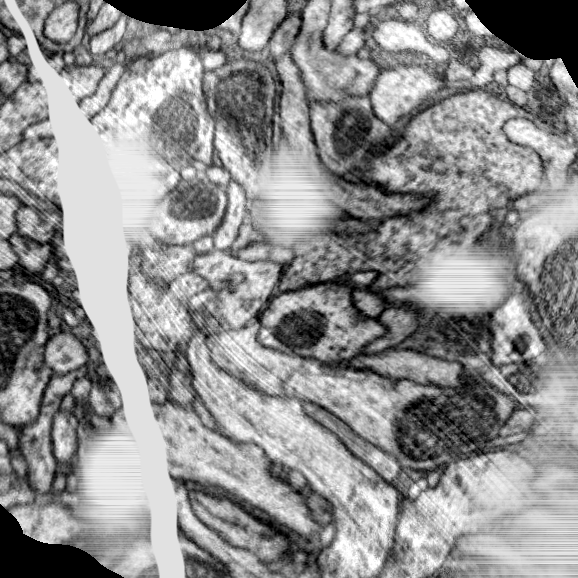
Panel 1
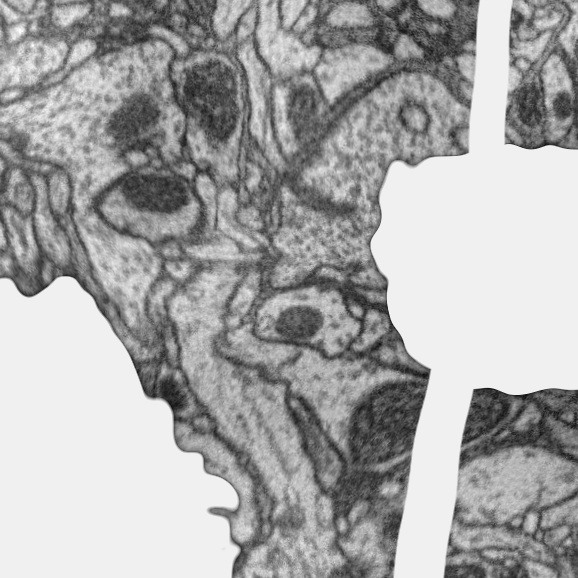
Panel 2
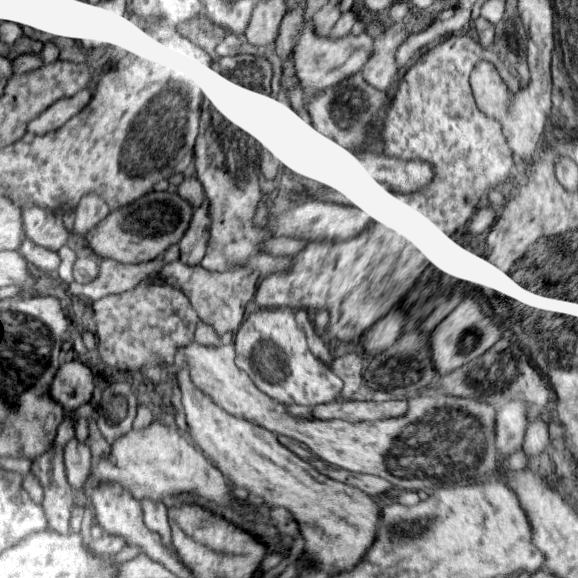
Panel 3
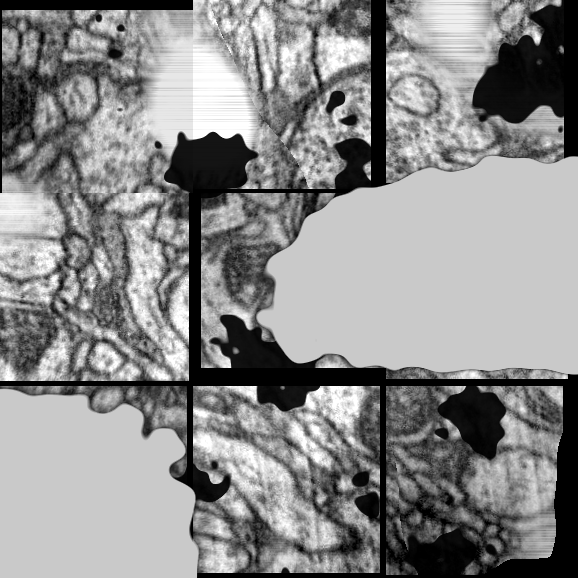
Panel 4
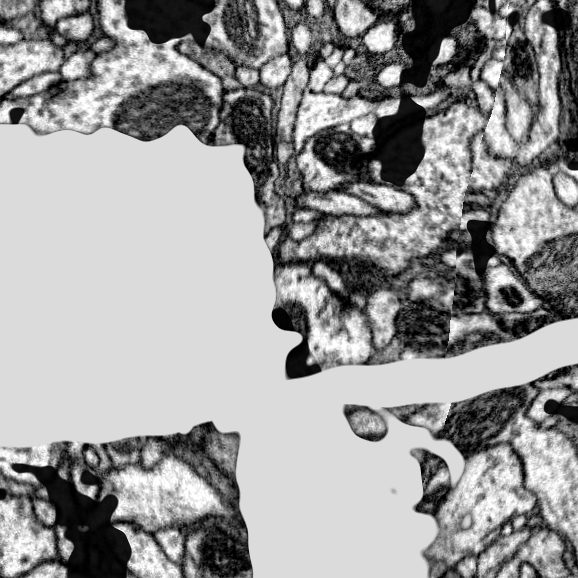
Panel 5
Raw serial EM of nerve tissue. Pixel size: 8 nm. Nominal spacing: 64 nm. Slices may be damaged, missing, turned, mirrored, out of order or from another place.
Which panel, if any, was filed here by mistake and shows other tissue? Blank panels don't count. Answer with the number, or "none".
none

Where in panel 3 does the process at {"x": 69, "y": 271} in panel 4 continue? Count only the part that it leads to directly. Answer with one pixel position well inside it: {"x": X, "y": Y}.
{"x": 46, "y": 259}

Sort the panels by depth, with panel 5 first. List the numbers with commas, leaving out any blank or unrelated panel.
5, 3, 1, 2, 4

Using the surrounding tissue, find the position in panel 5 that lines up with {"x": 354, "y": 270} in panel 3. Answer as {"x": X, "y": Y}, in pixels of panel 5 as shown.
{"x": 352, "y": 234}

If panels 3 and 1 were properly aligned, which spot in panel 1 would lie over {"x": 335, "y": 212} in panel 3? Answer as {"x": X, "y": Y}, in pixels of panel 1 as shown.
{"x": 352, "y": 219}

